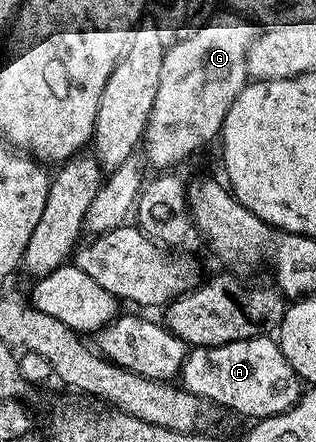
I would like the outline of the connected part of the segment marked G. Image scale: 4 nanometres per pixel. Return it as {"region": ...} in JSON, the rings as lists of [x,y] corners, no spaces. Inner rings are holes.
{"region":[[[243,17],[208,18],[184,39],[168,46],[161,61],[157,95],[145,134],[145,159],[163,173],[175,169],[186,155],[220,138],[223,122],[241,89],[249,82],[247,54],[253,38],[252,24]]]}

